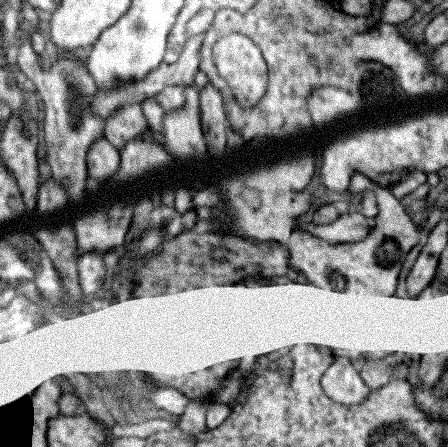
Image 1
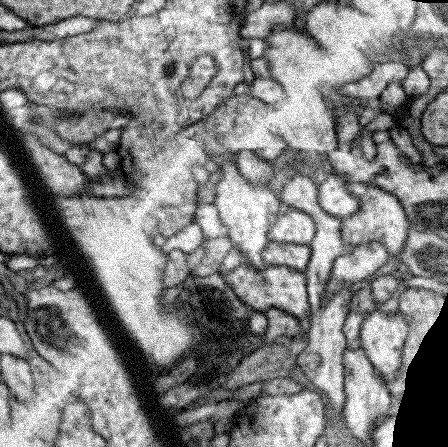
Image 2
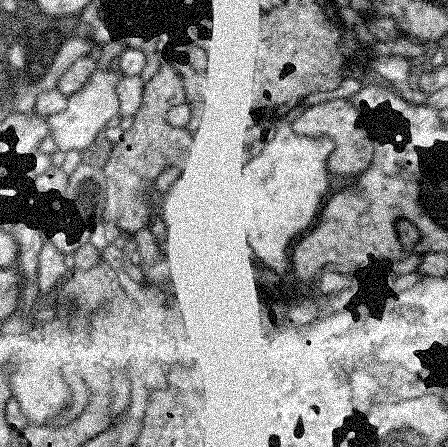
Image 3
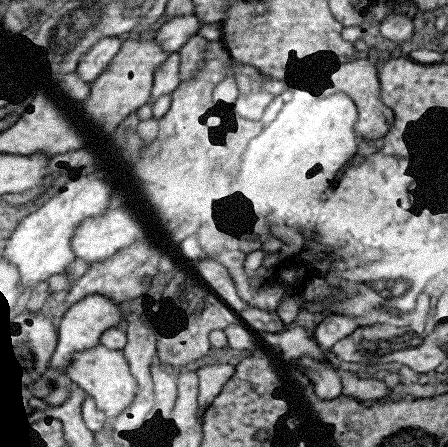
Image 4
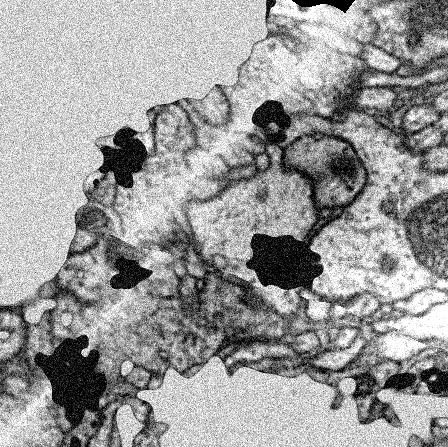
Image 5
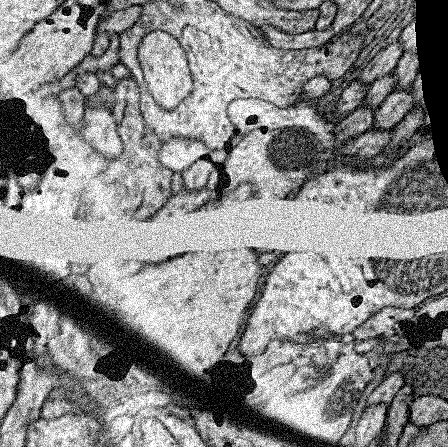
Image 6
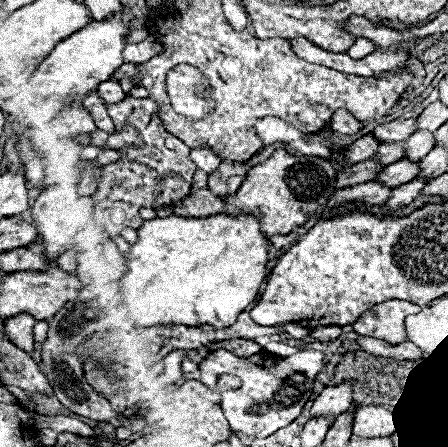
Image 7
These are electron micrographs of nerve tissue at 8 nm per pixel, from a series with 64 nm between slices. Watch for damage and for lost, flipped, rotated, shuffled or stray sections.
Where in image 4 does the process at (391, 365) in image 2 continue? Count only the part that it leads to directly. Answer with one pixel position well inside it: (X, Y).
(29, 340)

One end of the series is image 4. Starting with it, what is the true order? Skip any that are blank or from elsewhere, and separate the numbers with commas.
4, 3, 5, 1, 6, 7, 2

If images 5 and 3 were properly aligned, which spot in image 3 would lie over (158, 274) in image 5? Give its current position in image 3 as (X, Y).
(105, 250)

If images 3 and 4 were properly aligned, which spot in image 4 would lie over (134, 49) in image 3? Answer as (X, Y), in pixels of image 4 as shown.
(167, 27)

